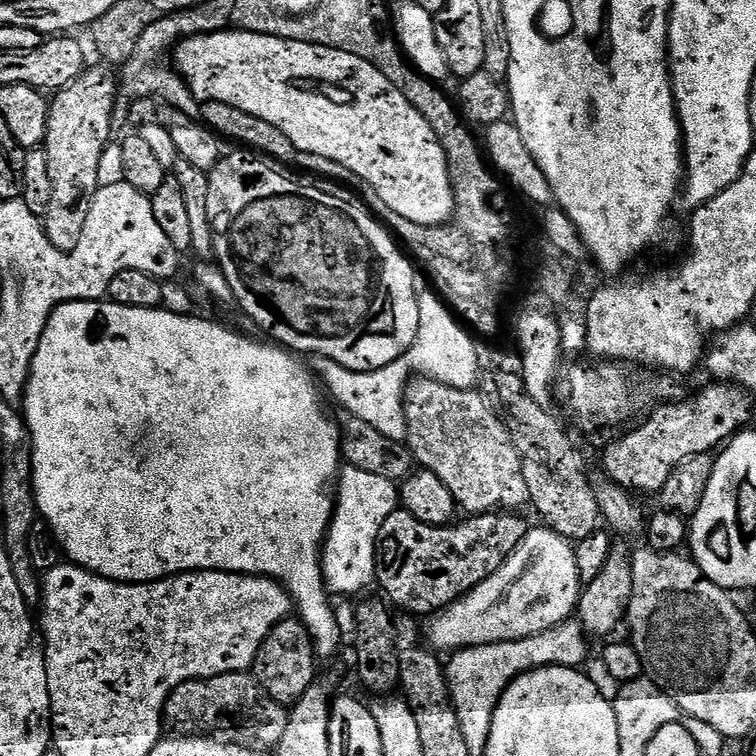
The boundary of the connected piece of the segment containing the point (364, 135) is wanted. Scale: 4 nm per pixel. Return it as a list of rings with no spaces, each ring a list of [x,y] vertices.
[[[223,30],[212,33],[202,33],[200,36],[186,37],[175,45],[176,65],[175,71],[179,73],[181,79],[187,85],[187,91],[193,96],[197,96],[197,101],[210,101],[228,103],[230,106],[237,107],[238,110],[245,111],[246,114],[262,118],[265,122],[270,122],[271,126],[276,126],[285,135],[287,140],[292,143],[292,147],[297,152],[304,152],[306,155],[317,155],[319,158],[328,158],[332,162],[338,162],[341,166],[346,166],[354,174],[378,192],[379,198],[386,202],[386,206],[393,212],[406,218],[407,222],[417,223],[418,226],[428,228],[438,228],[441,224],[451,221],[452,213],[456,210],[456,199],[452,193],[452,173],[447,166],[447,158],[444,153],[445,145],[438,139],[436,132],[418,114],[418,110],[386,78],[383,67],[377,66],[371,59],[357,54],[348,48],[328,48],[326,45],[307,44],[301,38],[289,38],[286,36],[272,37],[266,34],[241,32],[237,30]]]

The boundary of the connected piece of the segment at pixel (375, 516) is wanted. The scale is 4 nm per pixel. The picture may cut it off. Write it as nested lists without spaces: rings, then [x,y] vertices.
[[[341,467],[336,508],[332,512],[332,521],[328,523],[328,535],[324,538],[320,557],[320,564],[324,568],[324,584],[333,597],[352,598],[355,597],[355,592],[373,587],[376,578],[376,543],[380,541],[380,531],[386,518],[390,518],[390,514],[398,510],[399,504],[400,493],[393,481],[378,478],[378,474],[366,474],[366,470]]]

